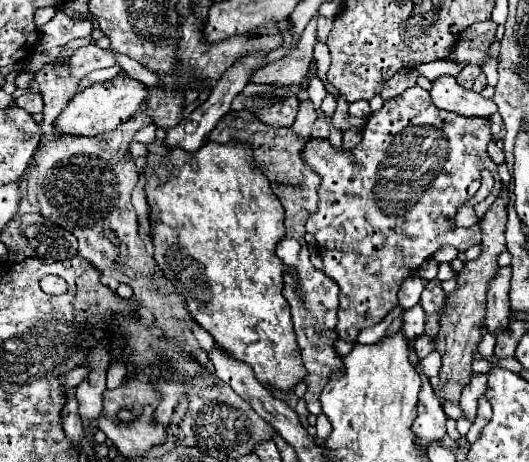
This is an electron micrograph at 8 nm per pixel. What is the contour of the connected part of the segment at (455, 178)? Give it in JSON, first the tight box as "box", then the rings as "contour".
{"box":[304,85,500,343],"contour":[[[416,85],[402,95],[384,101],[384,107],[366,119],[362,143],[358,147],[350,151],[336,151],[324,139],[308,141],[304,161],[322,177],[322,185],[318,189],[318,211],[306,221],[306,231],[314,235],[316,243],[320,245],[318,251],[324,261],[324,273],[340,287],[336,331],[342,341],[354,343],[362,329],[380,323],[398,305],[396,293],[402,281],[414,275],[418,267],[434,255],[434,251],[444,245],[466,251],[468,247],[482,243],[478,223],[462,229],[456,227],[454,217],[458,207],[478,191],[482,169],[488,169],[496,183],[492,193],[474,207],[476,217],[486,215],[490,203],[494,203],[494,199],[500,195],[498,165],[492,163],[486,153],[490,139],[492,133],[488,119],[462,117],[442,111],[432,103],[430,93]]]}

